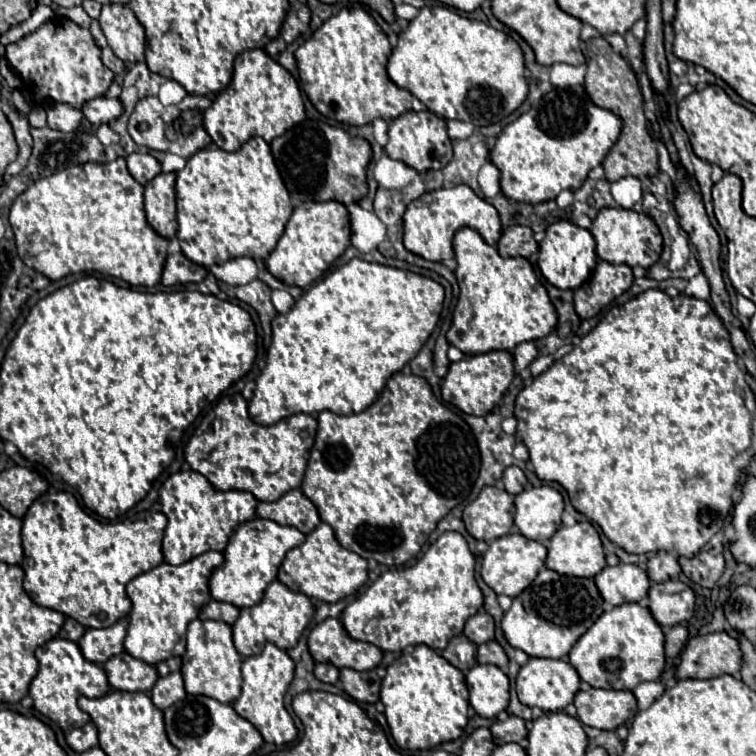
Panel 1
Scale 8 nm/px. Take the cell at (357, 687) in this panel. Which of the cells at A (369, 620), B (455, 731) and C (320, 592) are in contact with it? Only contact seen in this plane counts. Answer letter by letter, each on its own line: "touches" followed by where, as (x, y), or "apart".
A: apart
B: touches (379, 691)
C: apart

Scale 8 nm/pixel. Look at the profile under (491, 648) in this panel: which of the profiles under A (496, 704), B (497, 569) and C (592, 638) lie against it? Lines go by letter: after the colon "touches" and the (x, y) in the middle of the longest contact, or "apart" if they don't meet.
A: touches (493, 664)
B: apart
C: apart

